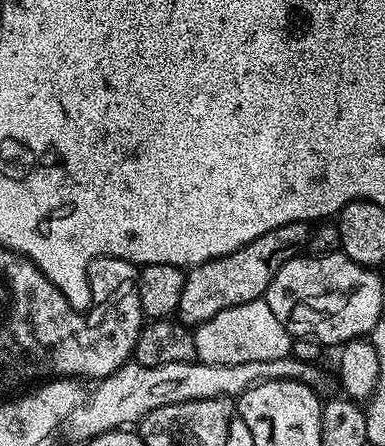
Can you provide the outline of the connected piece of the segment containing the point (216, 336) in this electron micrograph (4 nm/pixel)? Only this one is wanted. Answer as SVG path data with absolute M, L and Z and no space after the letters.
M255 298L246 304L226 308L194 330L196 358L206 364L250 364L254 360L282 360L292 352L294 335L270 312L270 304Z

